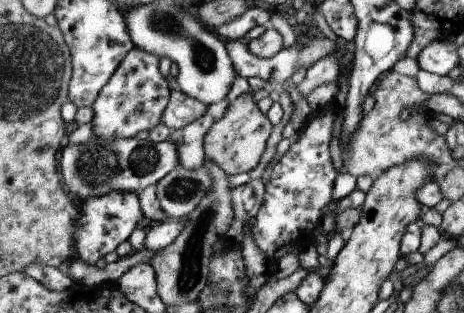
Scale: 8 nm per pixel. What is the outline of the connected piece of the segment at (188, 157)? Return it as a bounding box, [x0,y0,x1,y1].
[169,99,228,169]

